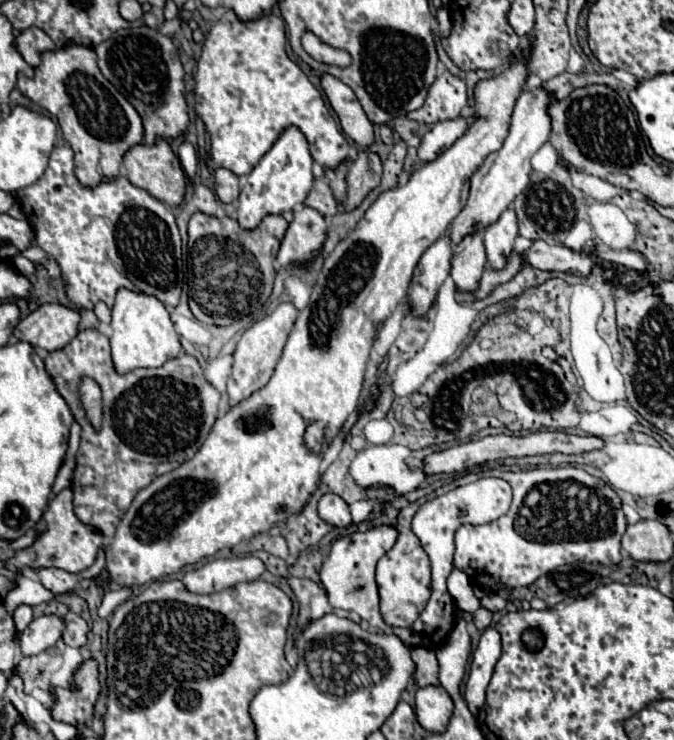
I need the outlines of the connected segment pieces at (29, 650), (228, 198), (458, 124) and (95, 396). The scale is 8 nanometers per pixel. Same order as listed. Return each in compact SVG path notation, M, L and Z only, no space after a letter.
M55 614L35 618L19 638L23 656L33 656L33 654L39 654L39 652L55 646L55 642L61 638L63 630L65 630L65 622L63 622L63 618L59 618Z
M217 168L215 170L215 192L221 202L231 204L239 196L239 176L235 176L231 170Z
M455 118L455 120L445 120L445 122L433 124L427 130L427 134L423 136L423 140L417 148L417 156L423 162L431 162L441 152L445 152L445 148L449 148L461 134L465 134L465 130L471 126L471 122L473 122L473 118Z
M85 378L79 386L79 392L81 392L81 402L85 406L87 418L91 420L91 424L95 428L99 428L101 426L101 390L99 390L99 386L93 380Z

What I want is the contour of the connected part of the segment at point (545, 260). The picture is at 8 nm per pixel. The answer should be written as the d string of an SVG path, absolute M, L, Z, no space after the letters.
M533 240L531 248L523 252L523 262L547 272L581 272L583 276L587 276L593 266L589 256L561 244L547 244L545 240Z

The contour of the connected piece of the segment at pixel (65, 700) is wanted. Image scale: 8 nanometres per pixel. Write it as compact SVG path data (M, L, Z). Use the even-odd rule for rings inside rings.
M87 660L75 674L77 690L63 690L55 688L57 702L51 708L51 714L59 722L67 724L85 724L93 718L93 704L99 694L99 680L97 680L97 664L95 660Z

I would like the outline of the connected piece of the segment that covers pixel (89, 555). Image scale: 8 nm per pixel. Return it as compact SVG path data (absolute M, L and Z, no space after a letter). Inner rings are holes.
M69 488L61 490L57 496L53 496L43 512L43 522L45 522L45 530L41 534L37 534L35 542L25 548L25 550L19 550L15 552L15 556L7 558L5 564L9 566L15 566L17 570L25 570L25 568L33 568L33 570L39 570L39 568L61 568L61 570L67 570L71 574L79 574L83 570L87 570L95 558L97 558L97 552L105 546L105 536L101 534L101 530L89 526L89 524L83 524L75 512L73 512L73 494Z

